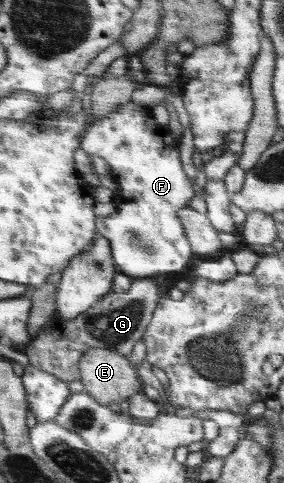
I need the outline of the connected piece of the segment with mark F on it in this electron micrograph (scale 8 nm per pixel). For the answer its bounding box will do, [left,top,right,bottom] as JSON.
[80,101,194,277]

